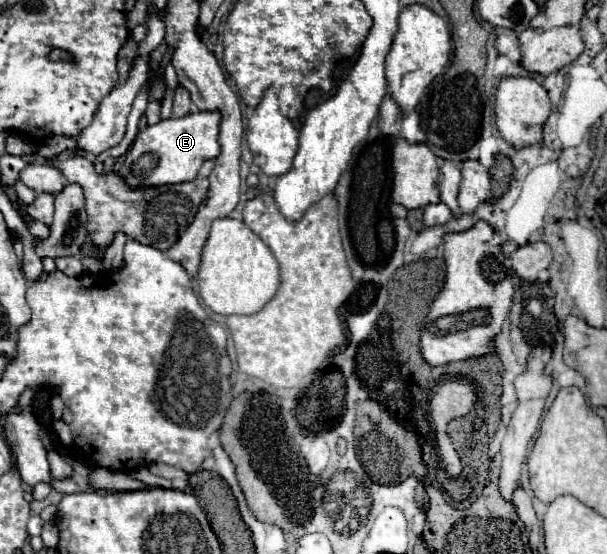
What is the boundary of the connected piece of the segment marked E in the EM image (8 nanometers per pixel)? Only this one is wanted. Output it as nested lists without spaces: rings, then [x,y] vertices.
[[[195,112],[183,118],[167,118],[153,126],[147,126],[137,134],[135,142],[125,154],[119,176],[129,188],[151,188],[193,180],[205,160],[217,158],[219,122],[219,112]]]

